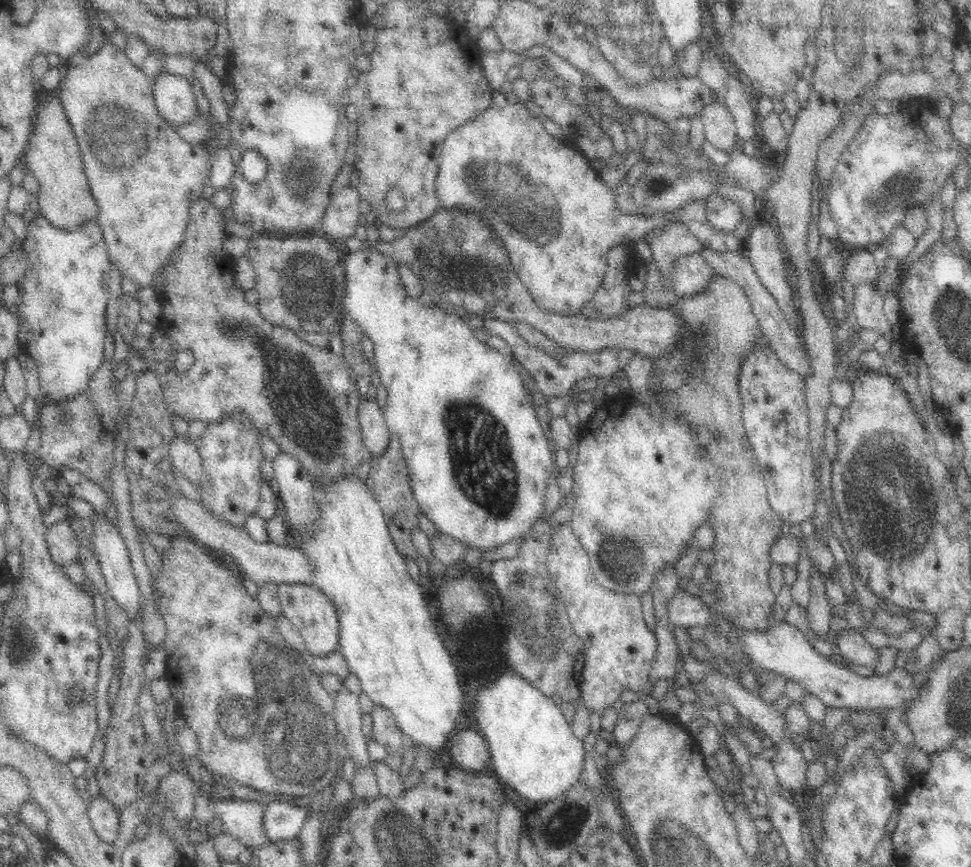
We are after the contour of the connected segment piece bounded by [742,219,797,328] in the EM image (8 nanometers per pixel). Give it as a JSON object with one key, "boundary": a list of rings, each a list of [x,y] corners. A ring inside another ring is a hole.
{"boundary":[[[757,219],[751,226],[745,240],[742,242],[743,251],[766,291],[776,299],[777,305],[786,317],[786,320],[796,328],[797,307],[793,302],[793,291],[786,279],[784,256],[780,251],[780,242],[777,239],[778,234],[777,225],[773,221]]]}

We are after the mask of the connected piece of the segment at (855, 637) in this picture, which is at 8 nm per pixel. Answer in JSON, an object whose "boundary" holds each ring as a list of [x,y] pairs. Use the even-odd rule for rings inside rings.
{"boundary":[[[849,628],[836,632],[834,643],[840,651],[840,655],[855,666],[874,667],[879,660],[875,650],[866,643],[864,635],[858,633],[858,631],[852,631]]]}

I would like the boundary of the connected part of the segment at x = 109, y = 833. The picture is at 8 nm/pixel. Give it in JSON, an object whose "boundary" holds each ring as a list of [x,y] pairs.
{"boundary":[[[100,796],[87,802],[87,814],[96,836],[106,844],[116,845],[121,830],[122,812],[107,798]]]}

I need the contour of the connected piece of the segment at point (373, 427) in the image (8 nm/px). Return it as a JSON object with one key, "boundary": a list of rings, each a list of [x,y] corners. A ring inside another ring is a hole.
{"boundary":[[[372,398],[360,401],[357,419],[365,447],[372,456],[380,456],[386,450],[391,432],[387,427],[384,413],[376,401]]]}

